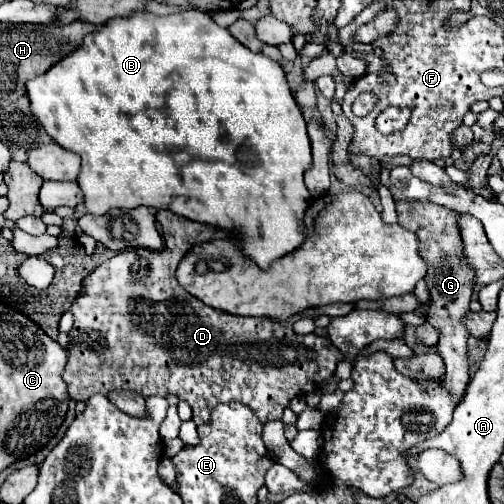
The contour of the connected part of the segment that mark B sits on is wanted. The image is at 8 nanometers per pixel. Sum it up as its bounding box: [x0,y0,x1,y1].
[26,9,312,269]

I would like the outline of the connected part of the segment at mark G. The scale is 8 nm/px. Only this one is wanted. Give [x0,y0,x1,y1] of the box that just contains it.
[398,201,472,399]

